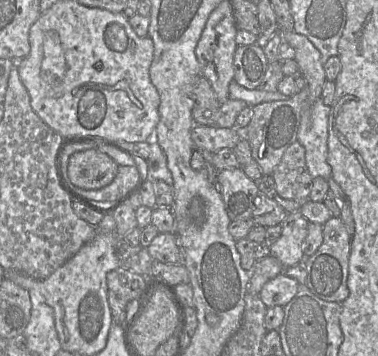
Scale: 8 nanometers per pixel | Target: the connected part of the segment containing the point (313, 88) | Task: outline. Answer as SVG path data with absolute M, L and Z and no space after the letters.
M295 32L284 34L283 41L295 50L294 60L299 65L302 76L306 79L308 107L312 108L313 104L322 96L326 81L321 53L305 36Z

